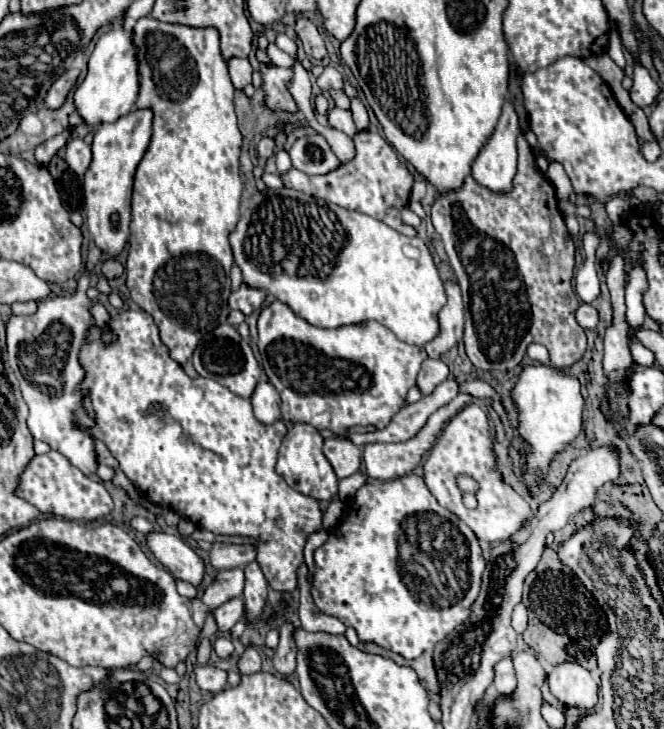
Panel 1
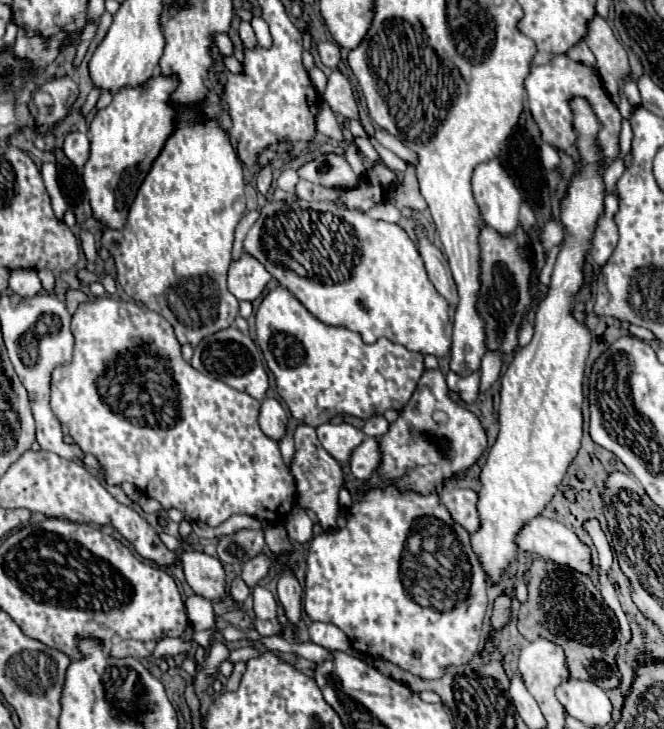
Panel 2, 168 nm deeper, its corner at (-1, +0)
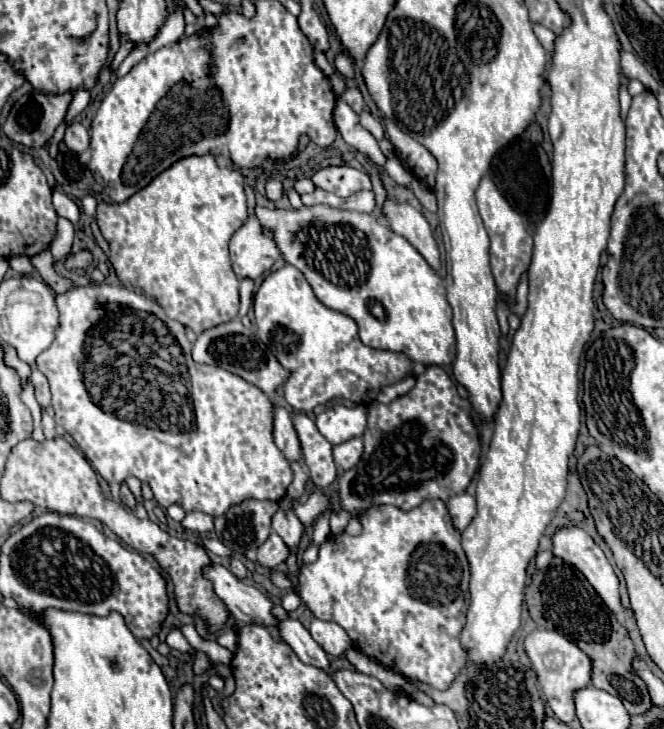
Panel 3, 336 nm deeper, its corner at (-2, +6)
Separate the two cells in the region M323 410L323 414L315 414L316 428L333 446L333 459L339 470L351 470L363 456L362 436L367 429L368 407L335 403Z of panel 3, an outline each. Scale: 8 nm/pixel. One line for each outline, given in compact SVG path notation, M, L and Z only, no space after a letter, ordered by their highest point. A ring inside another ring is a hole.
M366 405L325 406L323 414L315 414L315 424L319 432L332 446L343 444L351 438L362 437L367 429Z
M362 437L351 438L343 444L333 446L333 459L341 472L354 468L363 456L364 442Z

